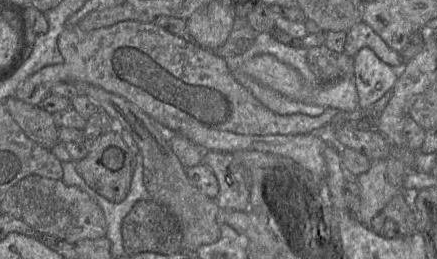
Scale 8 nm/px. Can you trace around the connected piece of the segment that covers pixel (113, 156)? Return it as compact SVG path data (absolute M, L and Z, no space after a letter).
M110 130L88 142L88 154L76 161L76 170L87 185L113 203L123 201L130 189L136 158L118 130Z

